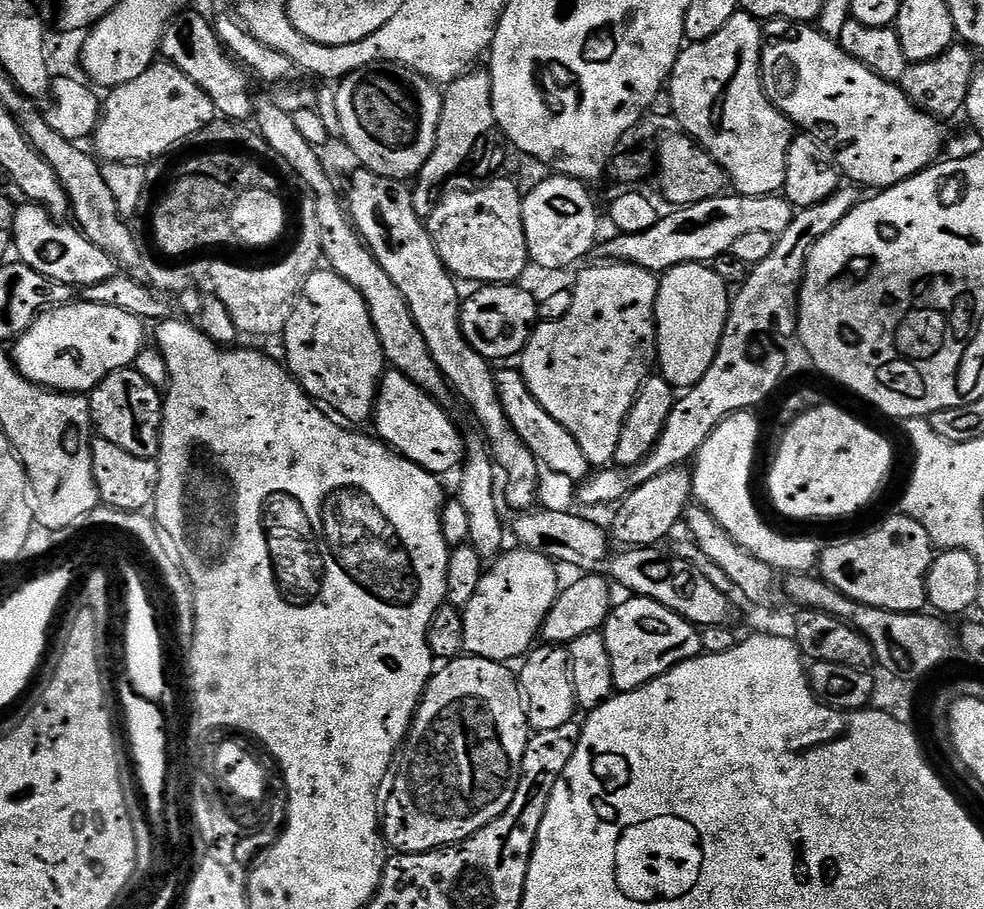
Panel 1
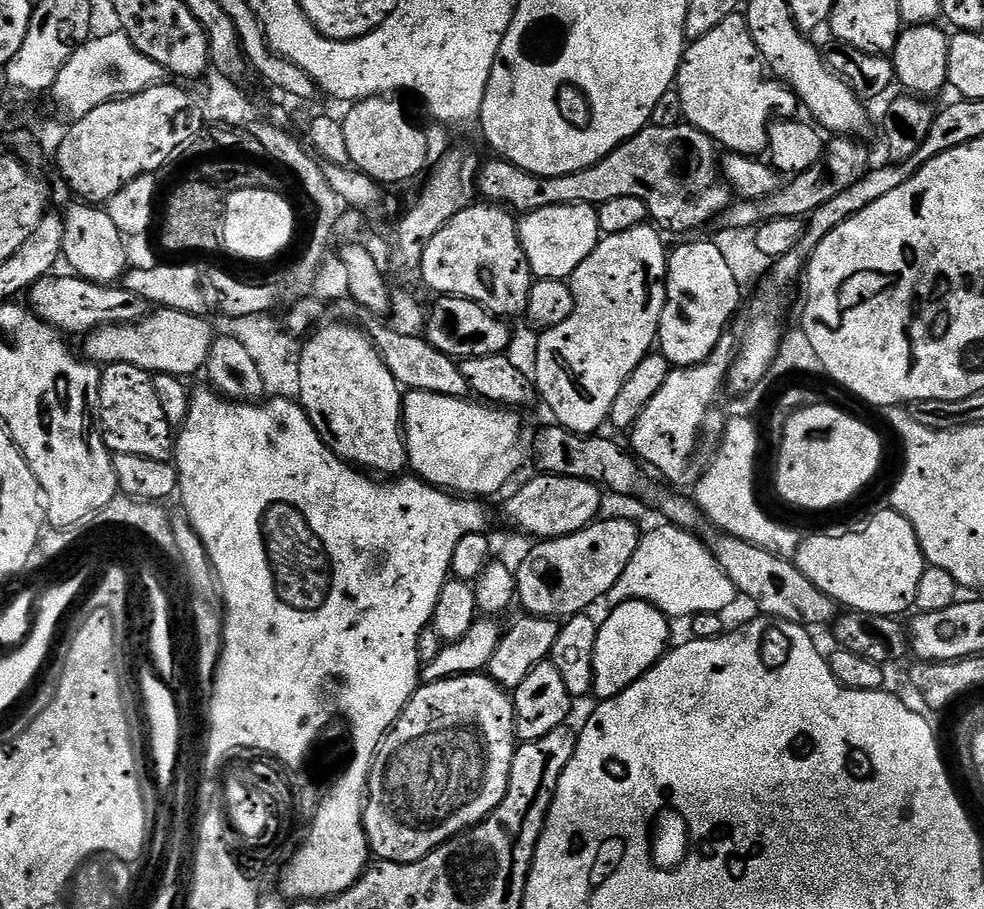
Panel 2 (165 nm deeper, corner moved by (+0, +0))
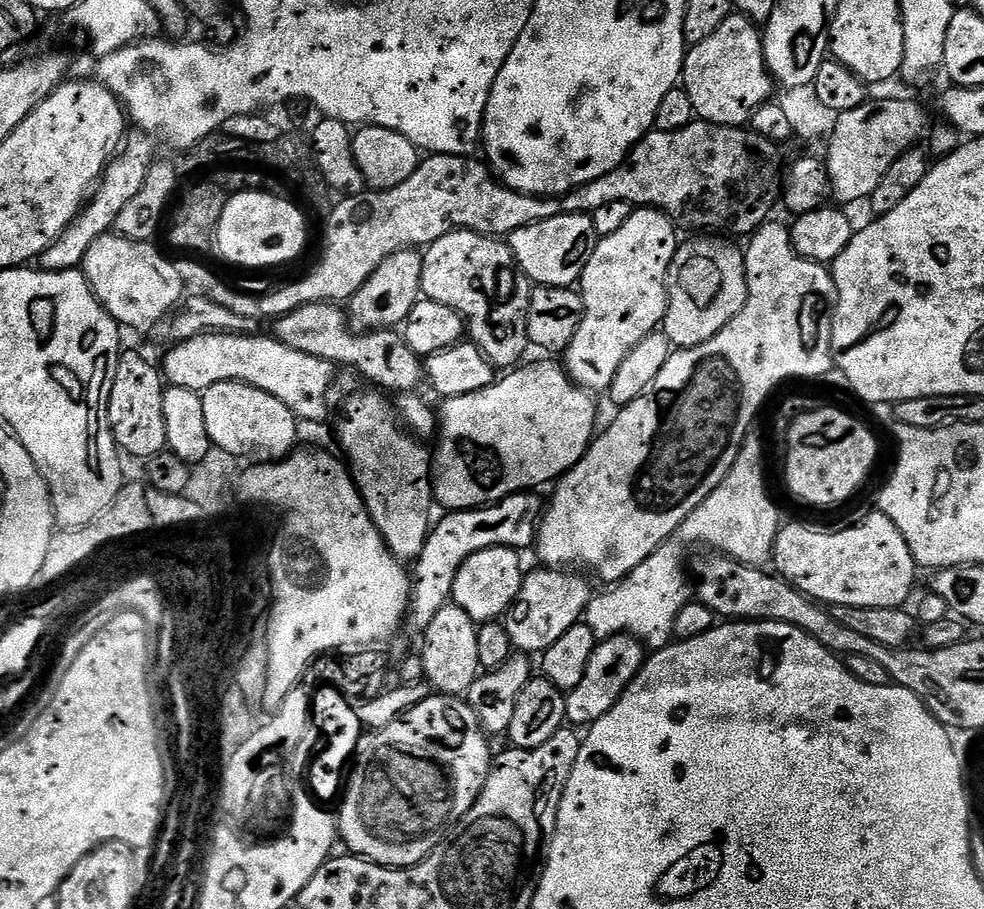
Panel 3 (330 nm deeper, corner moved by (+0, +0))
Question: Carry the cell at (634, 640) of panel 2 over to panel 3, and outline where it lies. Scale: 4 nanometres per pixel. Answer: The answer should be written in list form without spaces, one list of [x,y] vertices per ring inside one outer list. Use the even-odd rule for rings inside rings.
[[[622,635],[612,636],[609,640],[599,641],[594,650],[594,654],[590,654],[590,666],[586,666],[586,678],[582,678],[582,682],[578,682],[578,686],[574,686],[574,690],[567,693],[566,699],[566,720],[572,726],[590,726],[594,722],[598,722],[598,718],[602,718],[614,705],[620,701],[622,694],[632,684],[632,679],[640,672],[641,666],[646,659],[646,649],[635,636]]]

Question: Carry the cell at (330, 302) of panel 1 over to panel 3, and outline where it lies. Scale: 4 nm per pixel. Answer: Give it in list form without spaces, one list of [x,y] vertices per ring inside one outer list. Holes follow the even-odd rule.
[[[368,391],[372,392],[360,392],[345,402],[344,409],[336,420],[336,436],[348,455],[347,463],[354,473],[360,497],[364,499],[374,526],[378,526],[382,538],[388,543],[389,550],[397,560],[412,562],[422,554],[422,546],[434,524],[434,456],[431,451],[427,452],[420,445],[423,443],[405,427],[393,401],[391,404],[388,401],[391,399],[383,391]]]

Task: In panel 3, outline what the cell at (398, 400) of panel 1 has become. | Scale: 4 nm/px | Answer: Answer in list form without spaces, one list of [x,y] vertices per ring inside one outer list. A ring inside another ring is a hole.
[[[544,360],[541,364],[527,364],[525,363],[523,366],[509,371],[507,374],[501,375],[496,383],[486,386],[486,390],[478,390],[474,394],[466,394],[465,396],[449,396],[443,401],[444,409],[441,407],[438,412],[442,444],[440,449],[435,449],[434,452],[434,500],[439,507],[441,504],[444,510],[483,508],[486,504],[497,504],[508,496],[515,496],[517,492],[540,490],[536,488],[542,487],[543,484],[550,483],[549,485],[551,485],[553,482],[559,481],[564,473],[572,471],[572,467],[587,452],[589,444],[594,439],[594,433],[597,431],[596,404],[592,401],[595,400],[593,393],[577,384],[559,363],[556,365],[551,364],[548,360]]]

